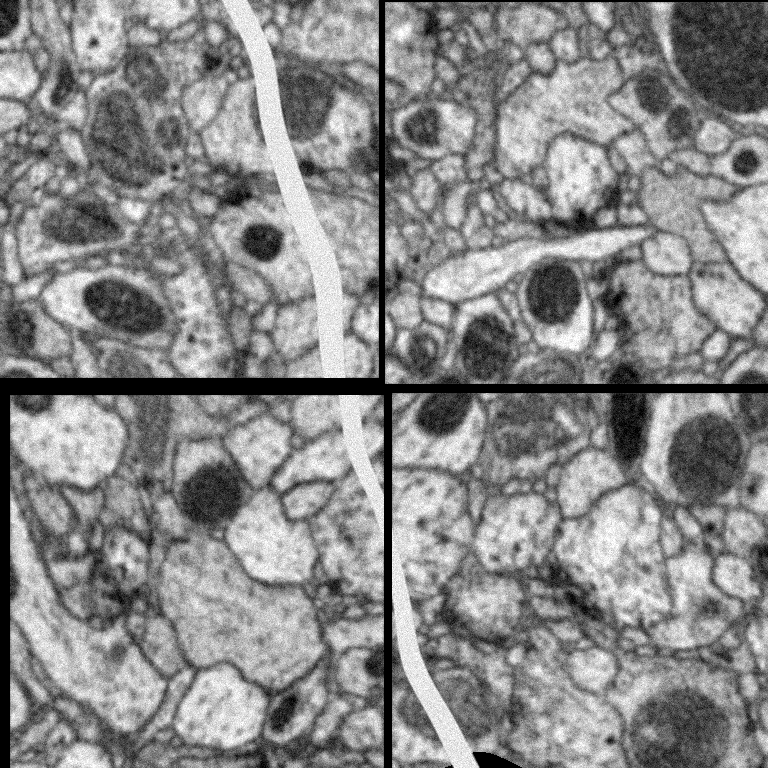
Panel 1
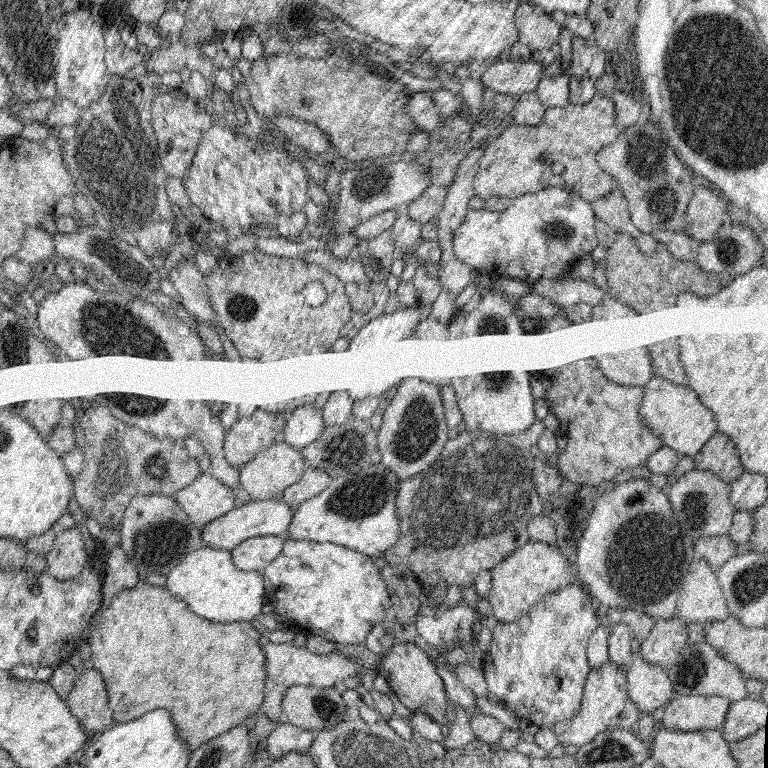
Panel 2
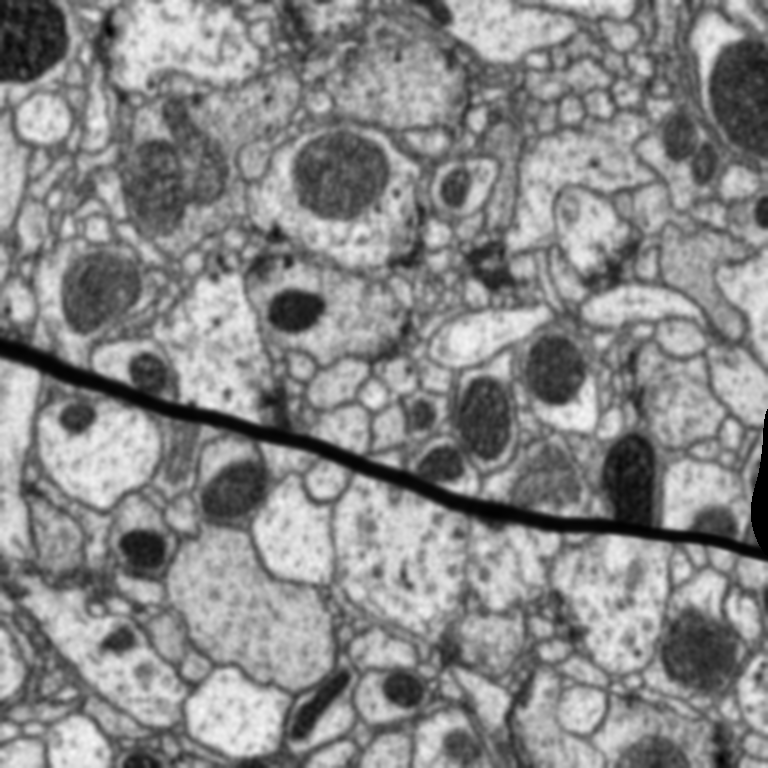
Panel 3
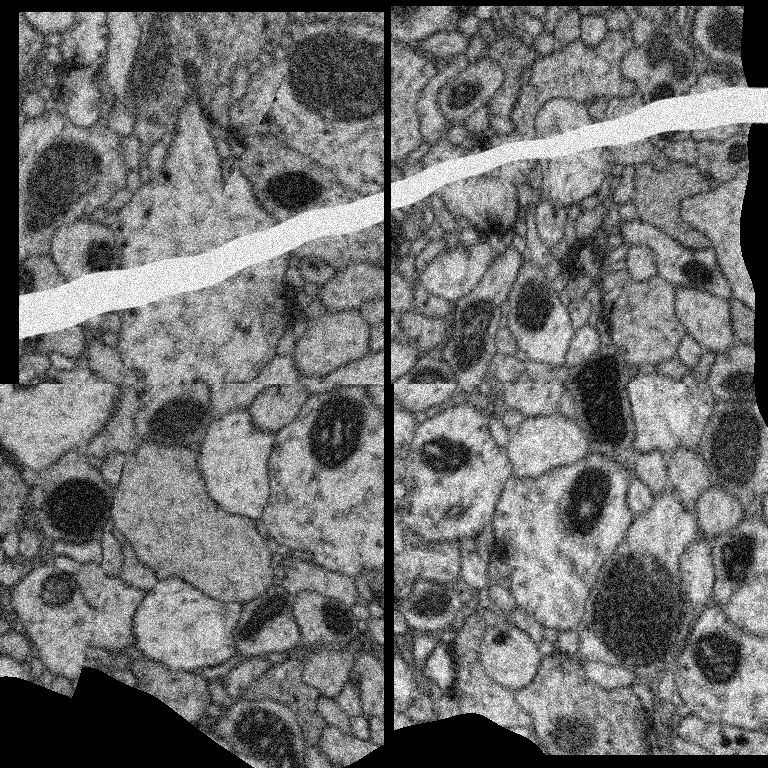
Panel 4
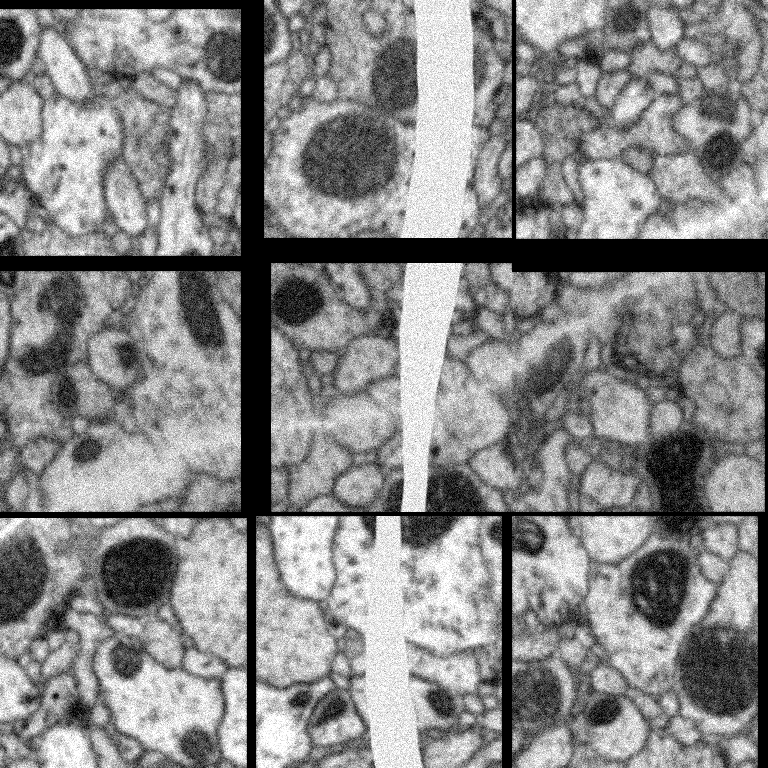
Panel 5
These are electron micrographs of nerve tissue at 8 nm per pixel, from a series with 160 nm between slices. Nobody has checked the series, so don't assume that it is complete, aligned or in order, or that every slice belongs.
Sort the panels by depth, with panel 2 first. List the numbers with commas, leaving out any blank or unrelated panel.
2, 1, 3, 4, 5

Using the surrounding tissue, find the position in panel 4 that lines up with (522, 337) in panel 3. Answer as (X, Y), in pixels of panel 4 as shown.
(501, 267)

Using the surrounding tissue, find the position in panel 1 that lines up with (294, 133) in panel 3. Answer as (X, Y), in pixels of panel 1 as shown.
(246, 76)

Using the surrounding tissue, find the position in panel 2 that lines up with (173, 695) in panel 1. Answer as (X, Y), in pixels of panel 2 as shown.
(103, 743)

